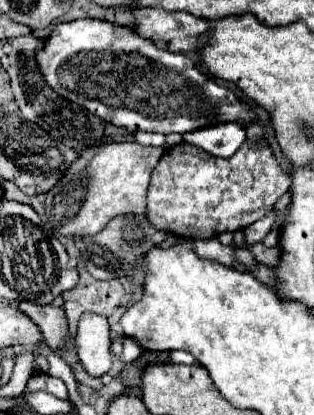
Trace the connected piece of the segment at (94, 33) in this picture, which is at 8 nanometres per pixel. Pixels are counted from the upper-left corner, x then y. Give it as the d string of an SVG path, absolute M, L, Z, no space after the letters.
M76 19L52 27L52 35L44 39L44 47L34 53L38 71L44 75L46 85L70 103L80 105L92 115L100 115L106 123L124 127L128 131L156 131L156 133L188 133L198 127L208 127L226 121L244 123L254 119L254 113L242 105L236 95L218 87L198 65L182 53L158 49L152 41L138 37L130 27L112 25L100 19Z

